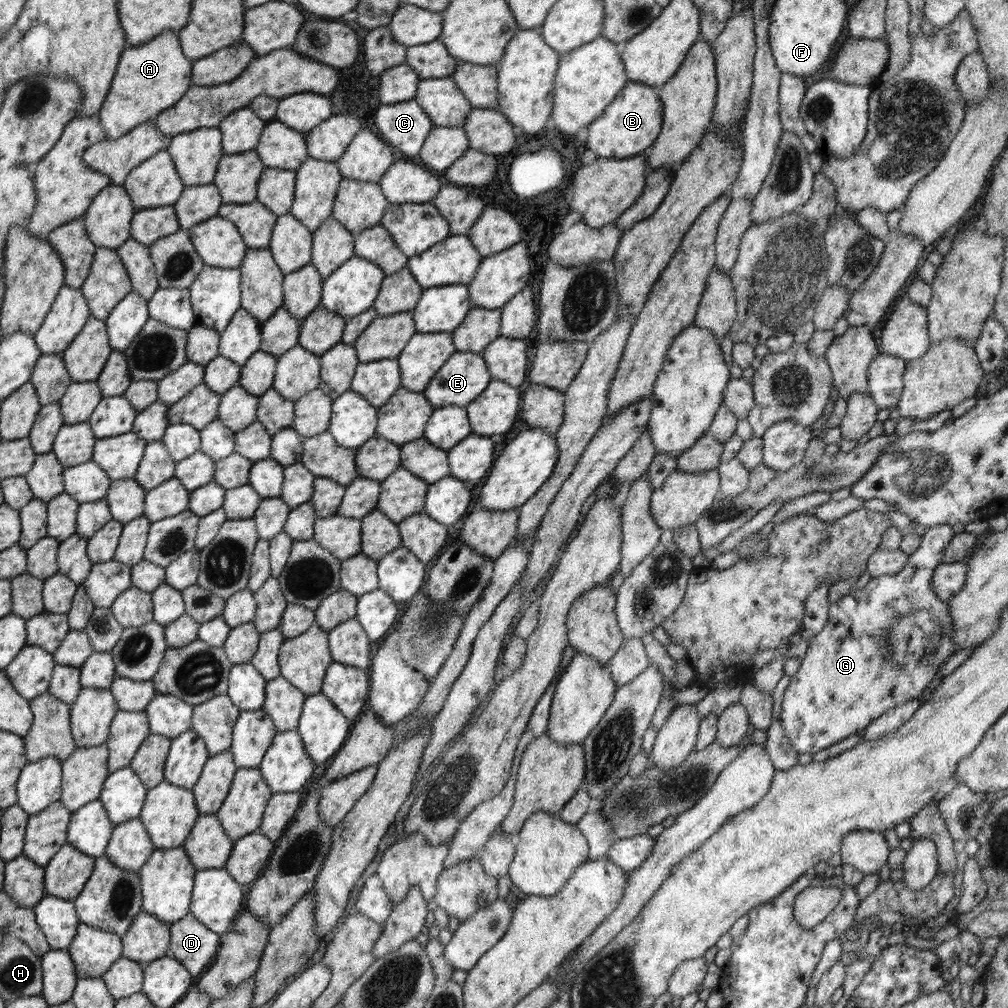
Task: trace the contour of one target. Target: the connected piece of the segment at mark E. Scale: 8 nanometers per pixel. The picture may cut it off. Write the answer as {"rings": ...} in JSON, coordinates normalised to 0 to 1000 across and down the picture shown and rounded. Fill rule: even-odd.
{"rings":[[[452,348],[444,357],[430,371],[425,383],[420,387],[425,399],[432,405],[438,406],[445,403],[461,404],[470,395],[476,393],[484,380],[488,377],[482,358],[478,350]]]}

